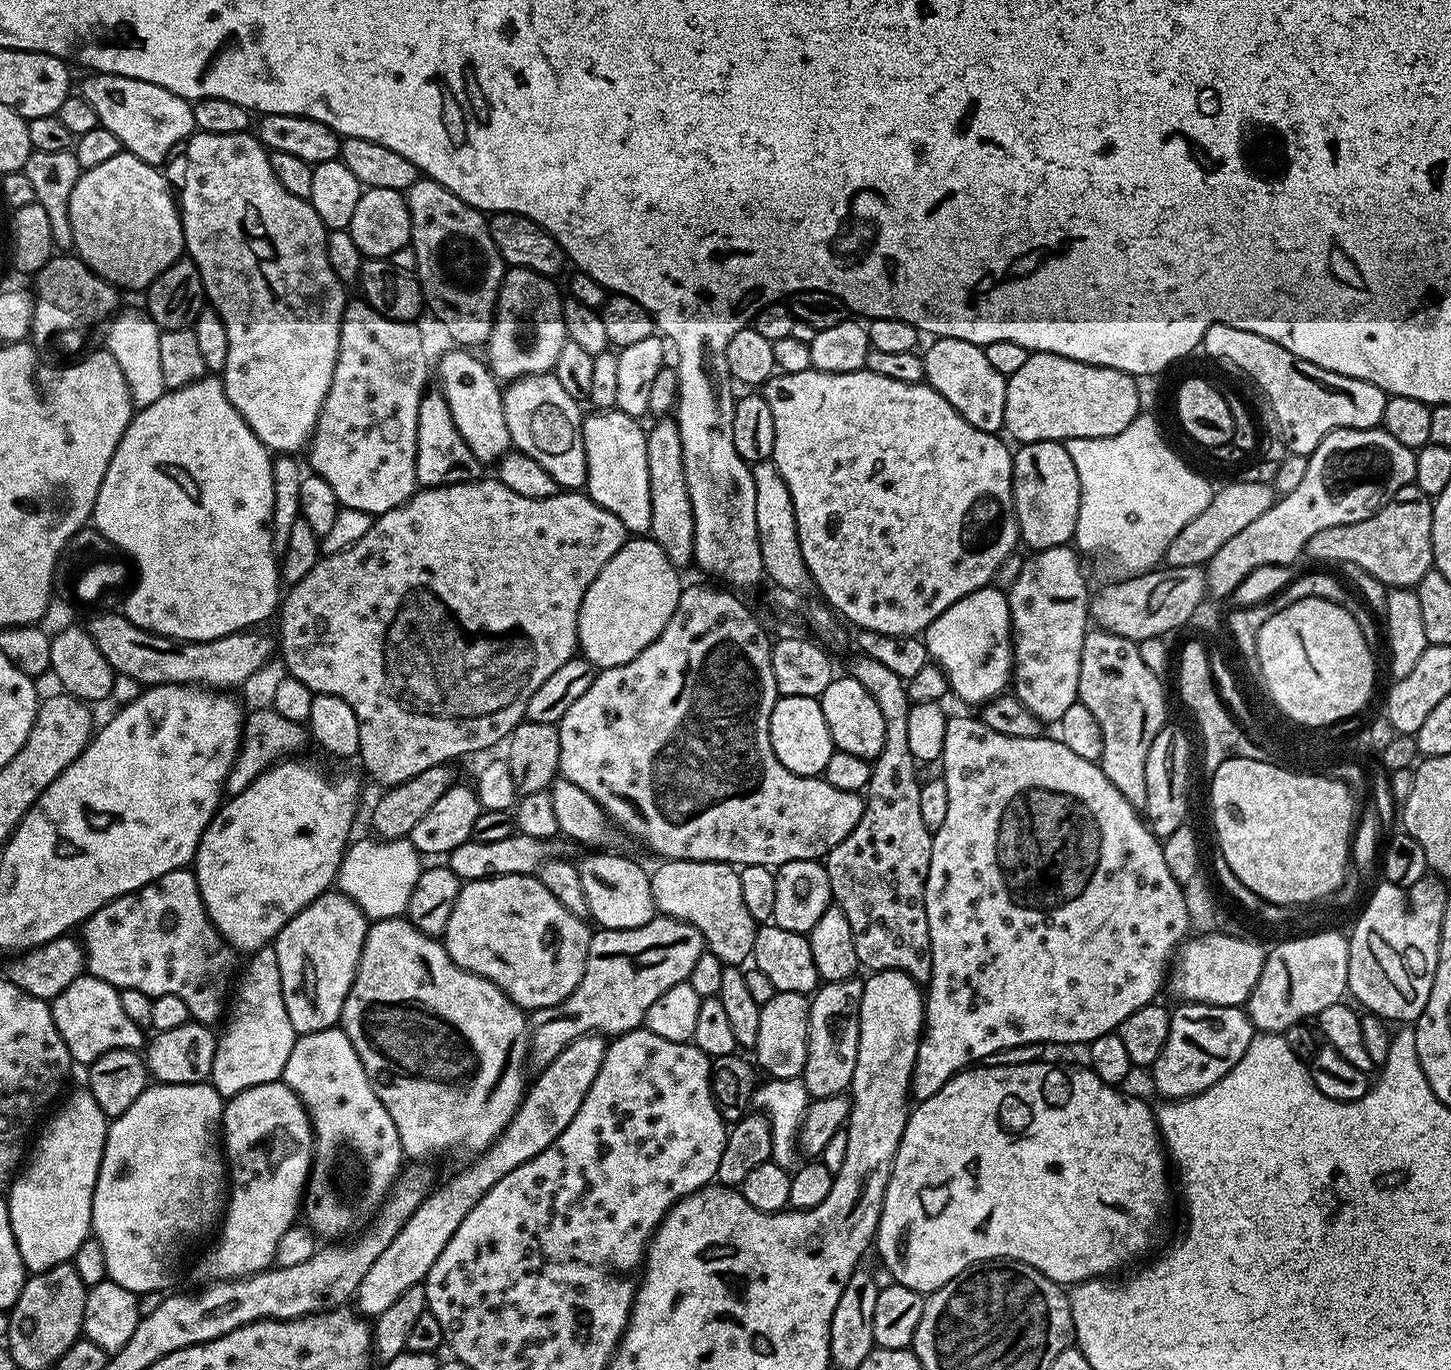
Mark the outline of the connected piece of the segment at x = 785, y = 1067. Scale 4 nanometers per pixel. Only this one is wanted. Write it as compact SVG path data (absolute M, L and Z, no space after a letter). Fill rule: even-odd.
M775 992L770 1002L760 1005L758 1042L754 1049L755 1063L765 1068L773 1080L794 1080L803 1073L808 1049L810 1026L810 1000L808 996L793 992Z

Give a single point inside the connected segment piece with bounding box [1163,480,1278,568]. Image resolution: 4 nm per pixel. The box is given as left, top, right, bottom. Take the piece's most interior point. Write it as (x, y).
(1232, 508)

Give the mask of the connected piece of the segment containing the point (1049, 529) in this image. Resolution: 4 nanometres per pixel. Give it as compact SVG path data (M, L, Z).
M1043 440L1042 442L1030 442L1029 444L1020 444L1019 447L1015 449L1013 458L1012 458L1012 493L1014 494L1014 506L1016 507L1016 521L1020 527L1020 539L1026 545L1029 544L1029 549L1039 550L1042 548L1053 548L1054 546L1062 546L1063 544L1068 544L1069 541L1075 537L1076 527L1078 526L1078 518L1080 517L1080 483L1078 482L1078 470L1074 470L1074 458L1070 458L1068 453L1067 443L1061 442L1059 440Z

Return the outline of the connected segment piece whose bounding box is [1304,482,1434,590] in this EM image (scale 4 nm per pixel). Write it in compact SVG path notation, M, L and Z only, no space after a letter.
M1415 483L1402 486L1398 490L1395 502L1380 508L1373 516L1362 522L1354 522L1346 526L1330 526L1330 530L1318 530L1314 538L1304 548L1304 556L1312 560L1333 560L1336 564L1353 564L1361 568L1368 576L1373 576L1380 584L1388 584L1389 589L1411 589L1433 567L1432 563L1432 506L1433 497L1428 496Z

